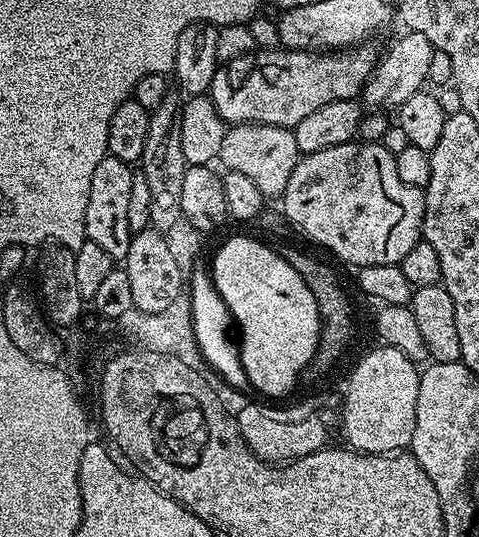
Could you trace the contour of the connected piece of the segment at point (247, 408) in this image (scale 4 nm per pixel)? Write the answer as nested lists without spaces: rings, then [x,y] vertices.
[[[245,403],[242,411],[235,414],[236,426],[240,428],[242,439],[250,447],[250,451],[260,460],[269,463],[291,463],[299,461],[301,457],[308,457],[311,453],[325,448],[329,444],[328,436],[334,433],[334,411],[328,405],[312,405],[307,409],[304,405],[288,405],[283,409],[280,403],[264,403],[268,405],[252,405]]]

